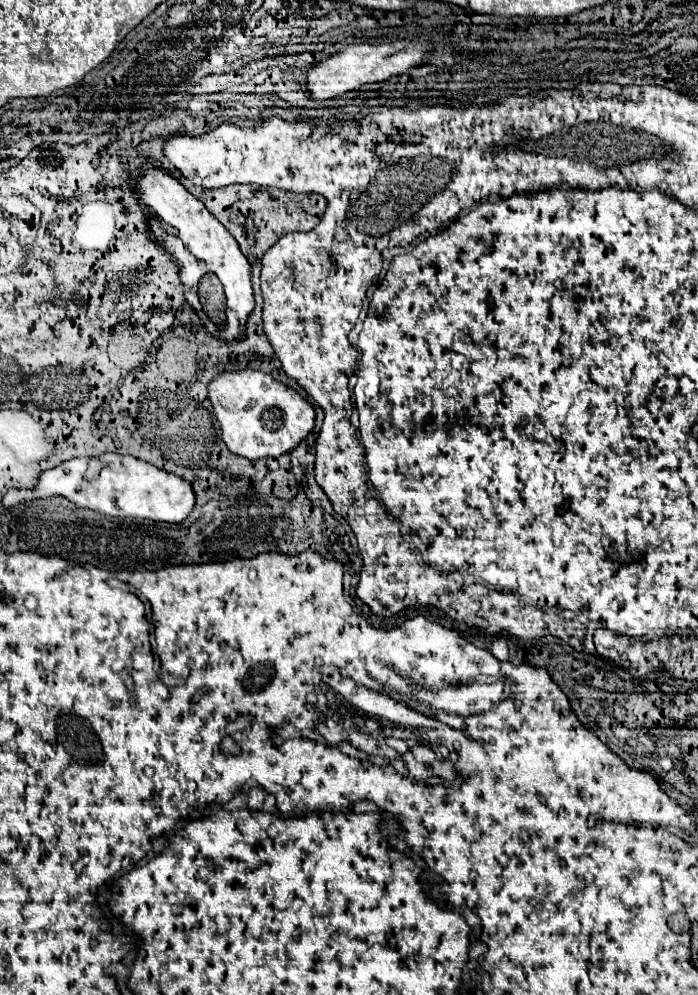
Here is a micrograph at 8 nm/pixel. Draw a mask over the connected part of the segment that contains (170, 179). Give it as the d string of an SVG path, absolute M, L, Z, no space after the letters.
M142 156L142 164L138 170L130 166L128 160L120 158L120 168L134 180L132 194L136 194L136 202L142 206L146 220L146 230L150 234L150 240L176 264L186 304L198 314L200 322L204 322L204 330L210 330L210 320L200 308L198 302L198 282L204 274L216 274L218 280L224 286L226 294L226 328L222 334L234 334L234 338L246 336L248 316L254 312L256 300L252 292L252 264L248 258L240 252L238 242L232 238L232 234L206 210L206 206L194 198L178 178L174 178L168 170L156 168L148 164L148 158Z

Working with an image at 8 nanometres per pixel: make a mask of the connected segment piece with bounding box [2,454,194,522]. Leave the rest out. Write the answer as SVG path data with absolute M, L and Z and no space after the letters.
M104 454L100 456L102 470L88 478L88 458L72 458L64 464L46 470L40 474L40 480L36 488L32 490L18 490L12 488L6 492L2 500L2 508L10 510L16 504L32 502L38 498L50 498L50 496L64 496L66 500L74 502L76 506L92 508L106 516L118 516L118 518L146 518L154 522L182 522L192 506L194 506L194 492L188 482L182 478L168 474L164 470L158 470L156 466L138 460L134 456L122 456L122 454Z

